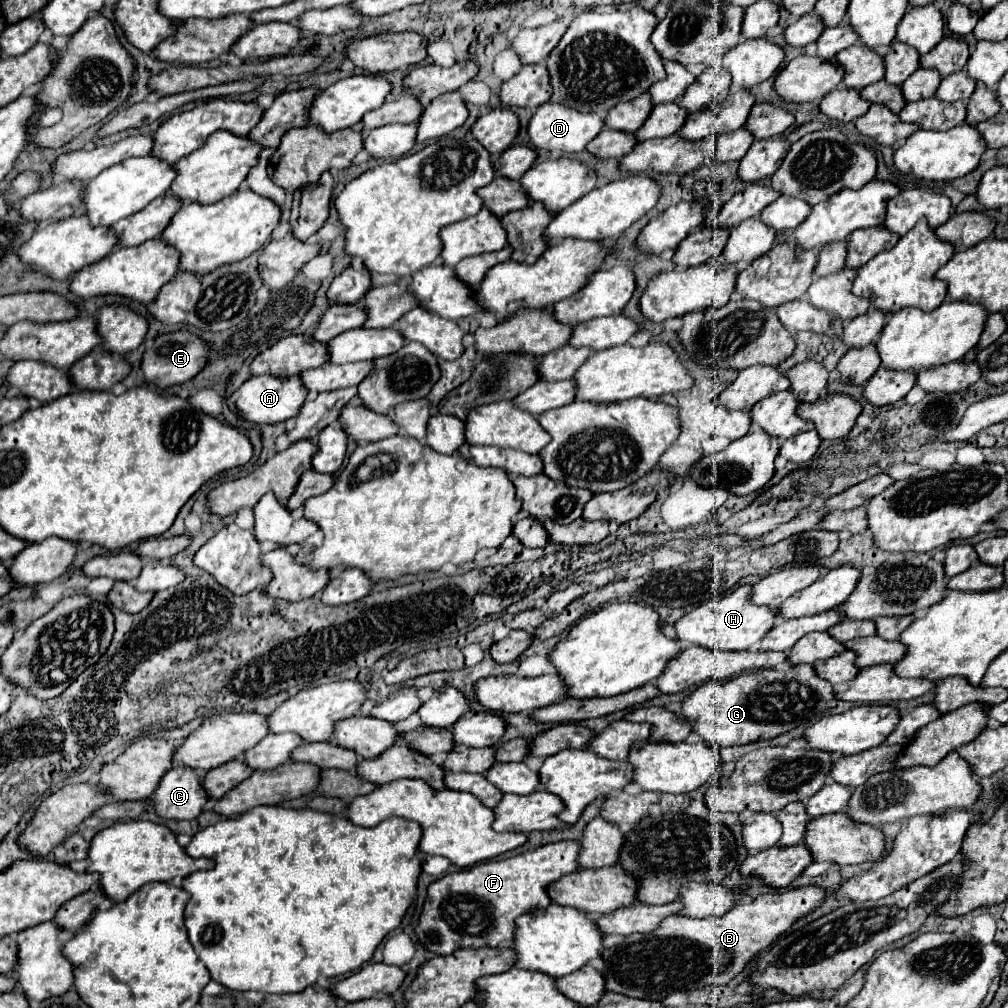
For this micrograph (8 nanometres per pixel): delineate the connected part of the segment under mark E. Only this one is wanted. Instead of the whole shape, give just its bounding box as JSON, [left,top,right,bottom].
[140,330,208,388]

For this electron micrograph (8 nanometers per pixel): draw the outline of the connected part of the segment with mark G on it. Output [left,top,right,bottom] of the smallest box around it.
[680,664,836,746]

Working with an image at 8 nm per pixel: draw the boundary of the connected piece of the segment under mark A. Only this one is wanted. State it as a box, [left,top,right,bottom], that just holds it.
[228,376,308,424]

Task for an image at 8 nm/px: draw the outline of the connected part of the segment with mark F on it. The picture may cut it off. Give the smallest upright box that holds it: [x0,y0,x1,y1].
[416,842,580,956]

